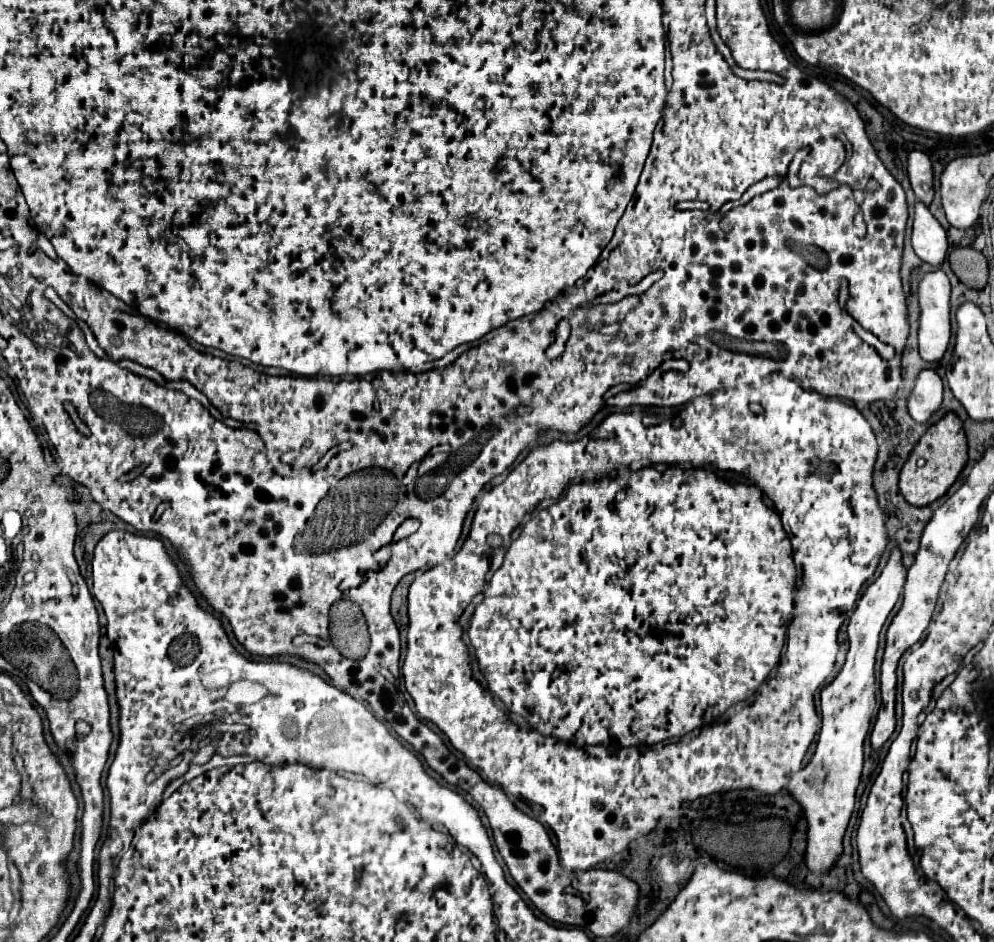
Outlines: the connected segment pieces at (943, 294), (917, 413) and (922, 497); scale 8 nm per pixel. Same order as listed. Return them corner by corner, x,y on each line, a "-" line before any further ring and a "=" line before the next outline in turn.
944,271
926,273
918,285
920,357
940,361
950,343
950,281
=
924,369
908,399
908,413
916,423
926,423
942,405
942,379
936,371
=
948,413
944,419
940,419
936,425
932,425
922,435
918,445
910,453
906,465
902,467
902,473
900,473
900,493
914,507
926,507
926,505
934,503
956,481
956,477
960,475
960,471
966,465
966,459
968,459
968,445
966,445
964,429
960,425
960,419
954,413

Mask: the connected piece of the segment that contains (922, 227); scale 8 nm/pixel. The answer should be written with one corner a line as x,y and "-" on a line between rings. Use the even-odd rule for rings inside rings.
916,203
912,247
914,247
916,255
932,267
940,267
942,261
946,259
946,251
948,251
946,231
932,217
932,213
928,211
928,207
924,203

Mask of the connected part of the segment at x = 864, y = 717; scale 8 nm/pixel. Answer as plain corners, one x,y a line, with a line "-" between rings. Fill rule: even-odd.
892,549
892,555
880,575
868,583
864,595
860,597
856,611
848,623
850,651
842,671
836,679
822,689
822,729
816,745
816,753
810,763
798,771
790,783
788,791
800,805
806,817
806,851
804,863
810,873
828,873
842,853
842,839
848,821
854,811
854,795
860,783
864,751
862,743
870,727
870,717
876,705
876,679
874,679
874,657
878,649
880,629
896,605
906,581
906,569
902,567
900,549

